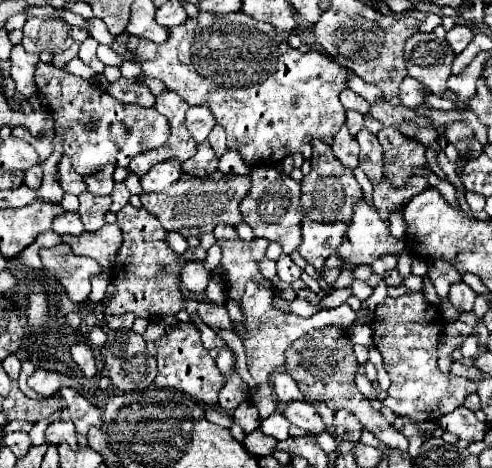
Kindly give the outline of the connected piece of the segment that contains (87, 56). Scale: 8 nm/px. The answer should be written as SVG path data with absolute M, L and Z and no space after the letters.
M88 37L82 45L80 45L80 59L86 63L86 65L90 65L96 73L102 73L104 71L104 65L102 65L102 61L96 57L96 47L98 47L98 41L94 41L92 37Z

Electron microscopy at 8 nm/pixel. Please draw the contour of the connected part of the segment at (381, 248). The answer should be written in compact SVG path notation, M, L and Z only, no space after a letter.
M366 201L356 203L350 227L344 233L336 255L342 259L344 267L360 267L376 261L388 251L402 253L404 241L390 235L386 223L380 219L374 207L370 207Z

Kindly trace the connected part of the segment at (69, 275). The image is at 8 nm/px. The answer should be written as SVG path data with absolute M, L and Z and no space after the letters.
M56 245L40 251L44 269L50 275L62 275L62 285L72 301L82 303L90 295L90 279L102 273L102 265L90 257L76 255L68 245Z

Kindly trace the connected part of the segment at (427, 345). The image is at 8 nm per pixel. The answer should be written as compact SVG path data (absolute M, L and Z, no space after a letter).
M422 291L406 293L398 299L388 297L384 303L376 305L376 317L374 317L374 347L382 353L384 367L392 379L392 385L388 389L388 399L384 399L384 407L388 407L396 415L406 415L412 421L438 421L444 413L450 413L452 409L458 409L464 405L464 399L472 393L476 393L476 385L470 379L456 377L452 373L444 375L438 369L438 345L444 335L444 317L438 313L434 305L430 305L424 299Z

